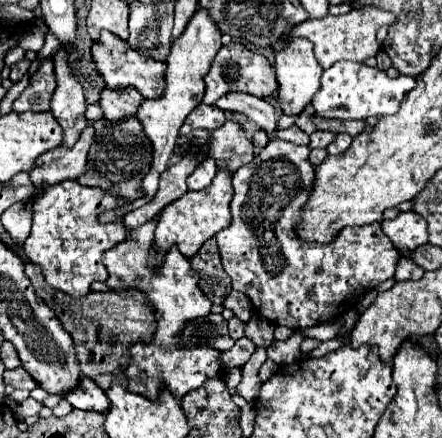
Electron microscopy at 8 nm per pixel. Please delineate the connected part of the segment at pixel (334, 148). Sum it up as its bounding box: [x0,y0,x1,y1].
[326,133,352,155]

